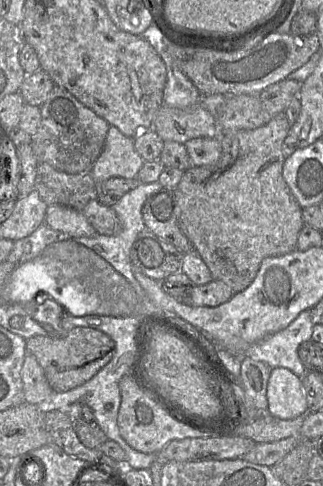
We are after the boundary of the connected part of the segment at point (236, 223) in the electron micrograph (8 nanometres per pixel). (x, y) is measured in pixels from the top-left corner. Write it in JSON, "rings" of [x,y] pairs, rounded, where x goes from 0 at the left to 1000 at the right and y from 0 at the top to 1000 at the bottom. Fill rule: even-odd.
{"rings":[[[876,230],[848,237],[827,255],[793,265],[678,270],[678,329],[663,340],[594,342],[570,352],[542,387],[560,475],[647,551],[656,572],[706,586],[721,607],[759,597],[783,580],[820,531],[882,525],[913,514],[941,465],[938,430],[876,364],[876,296],[895,267],[898,253]]]}

